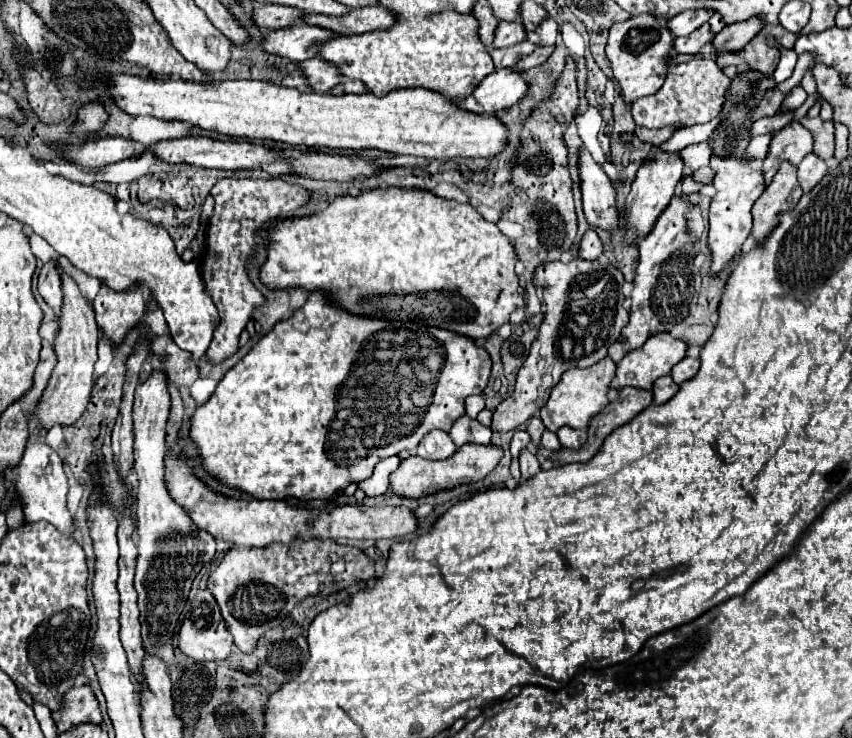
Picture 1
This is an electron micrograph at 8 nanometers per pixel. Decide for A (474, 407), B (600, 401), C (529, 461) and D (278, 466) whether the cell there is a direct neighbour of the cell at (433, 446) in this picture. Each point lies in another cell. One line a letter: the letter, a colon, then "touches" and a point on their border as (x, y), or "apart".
A: apart
B: apart
C: apart
D: touches (429, 432)

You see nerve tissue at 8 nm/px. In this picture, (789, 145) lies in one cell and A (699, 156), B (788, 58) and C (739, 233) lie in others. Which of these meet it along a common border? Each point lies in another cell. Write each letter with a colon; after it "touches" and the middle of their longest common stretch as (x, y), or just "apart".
A: apart
B: apart
C: touches (762, 174)

